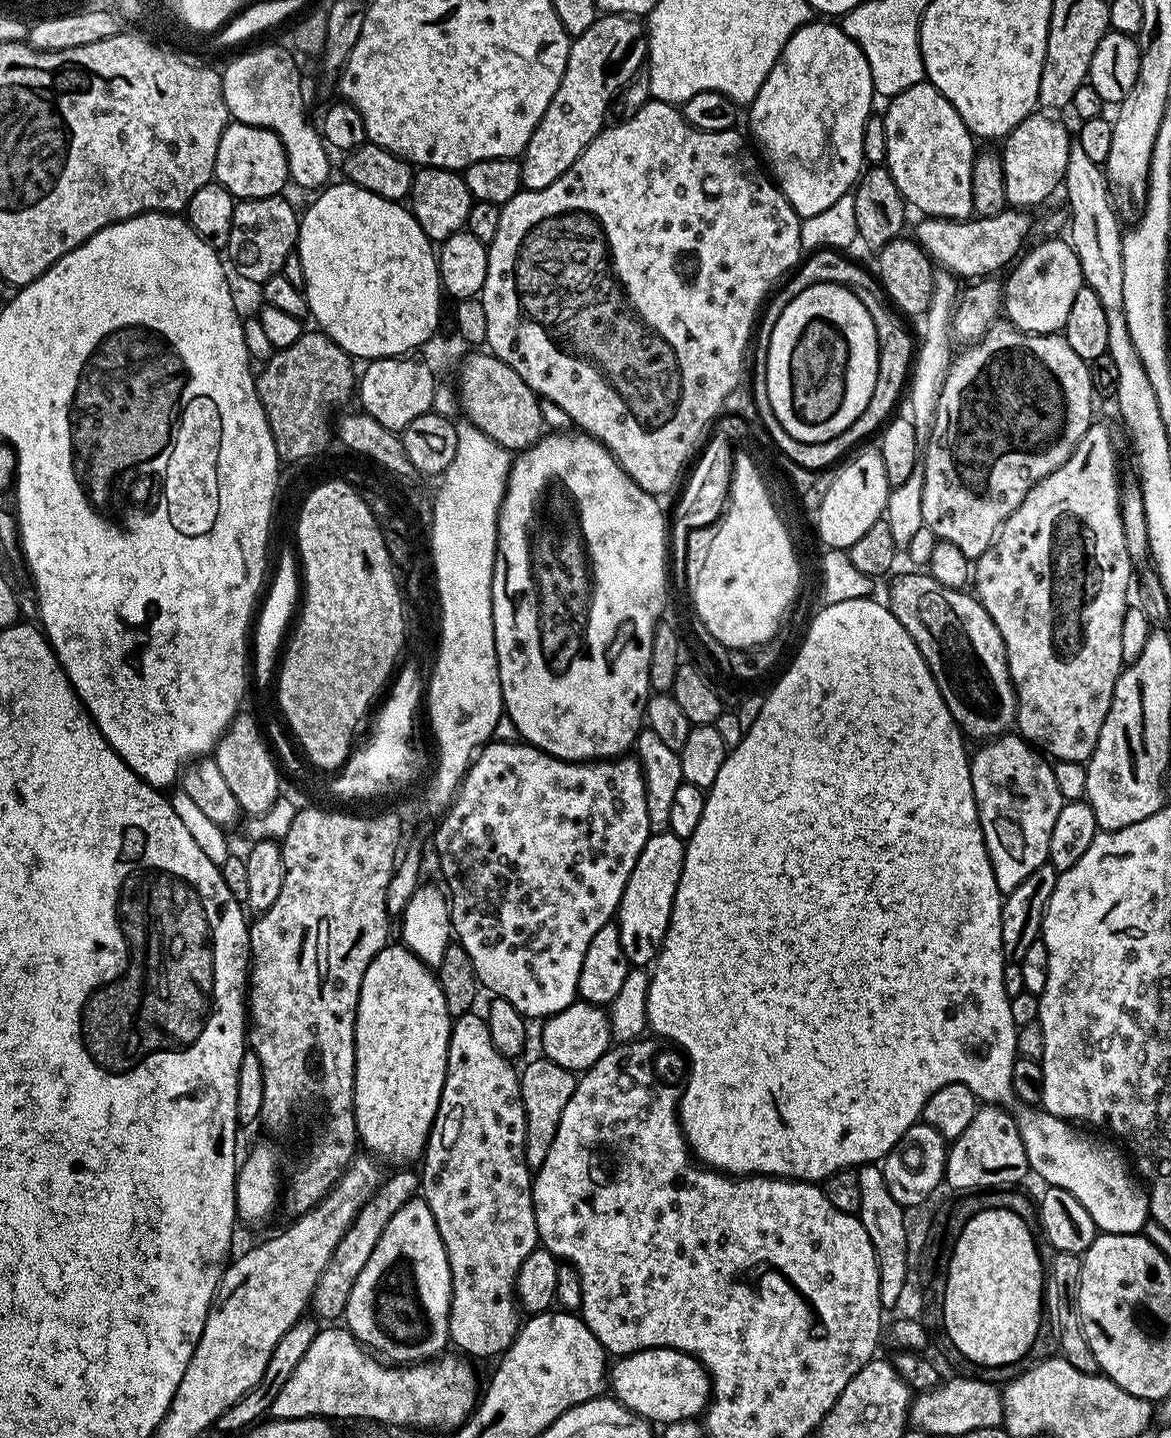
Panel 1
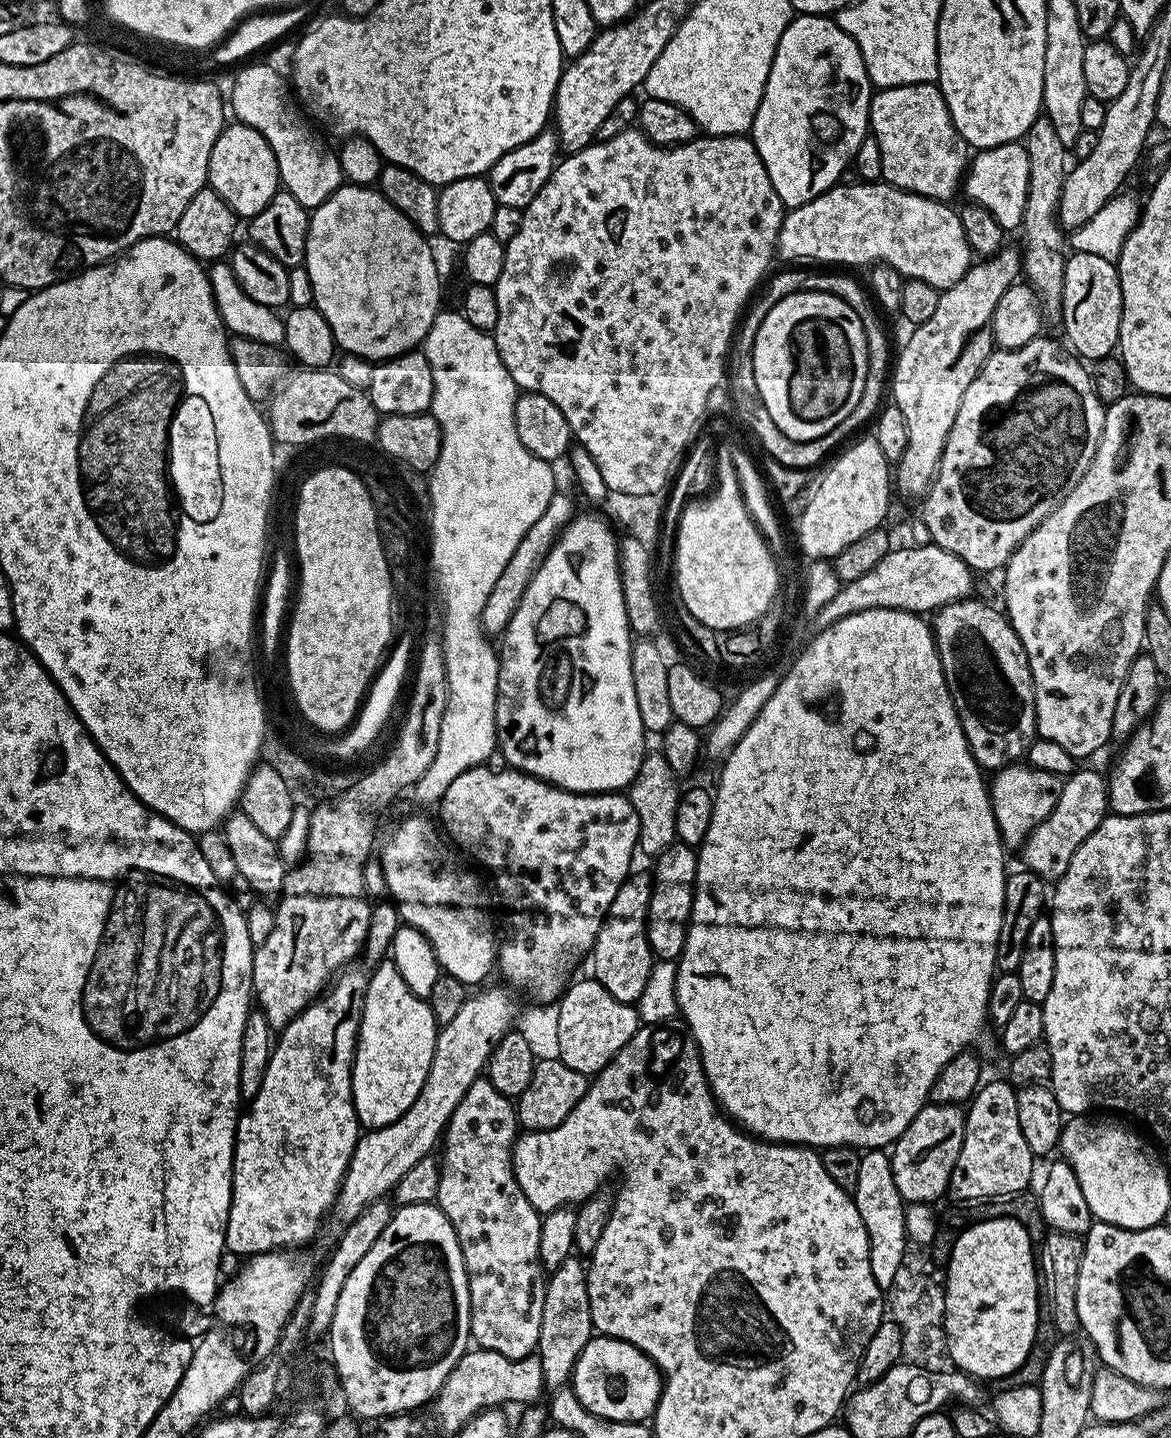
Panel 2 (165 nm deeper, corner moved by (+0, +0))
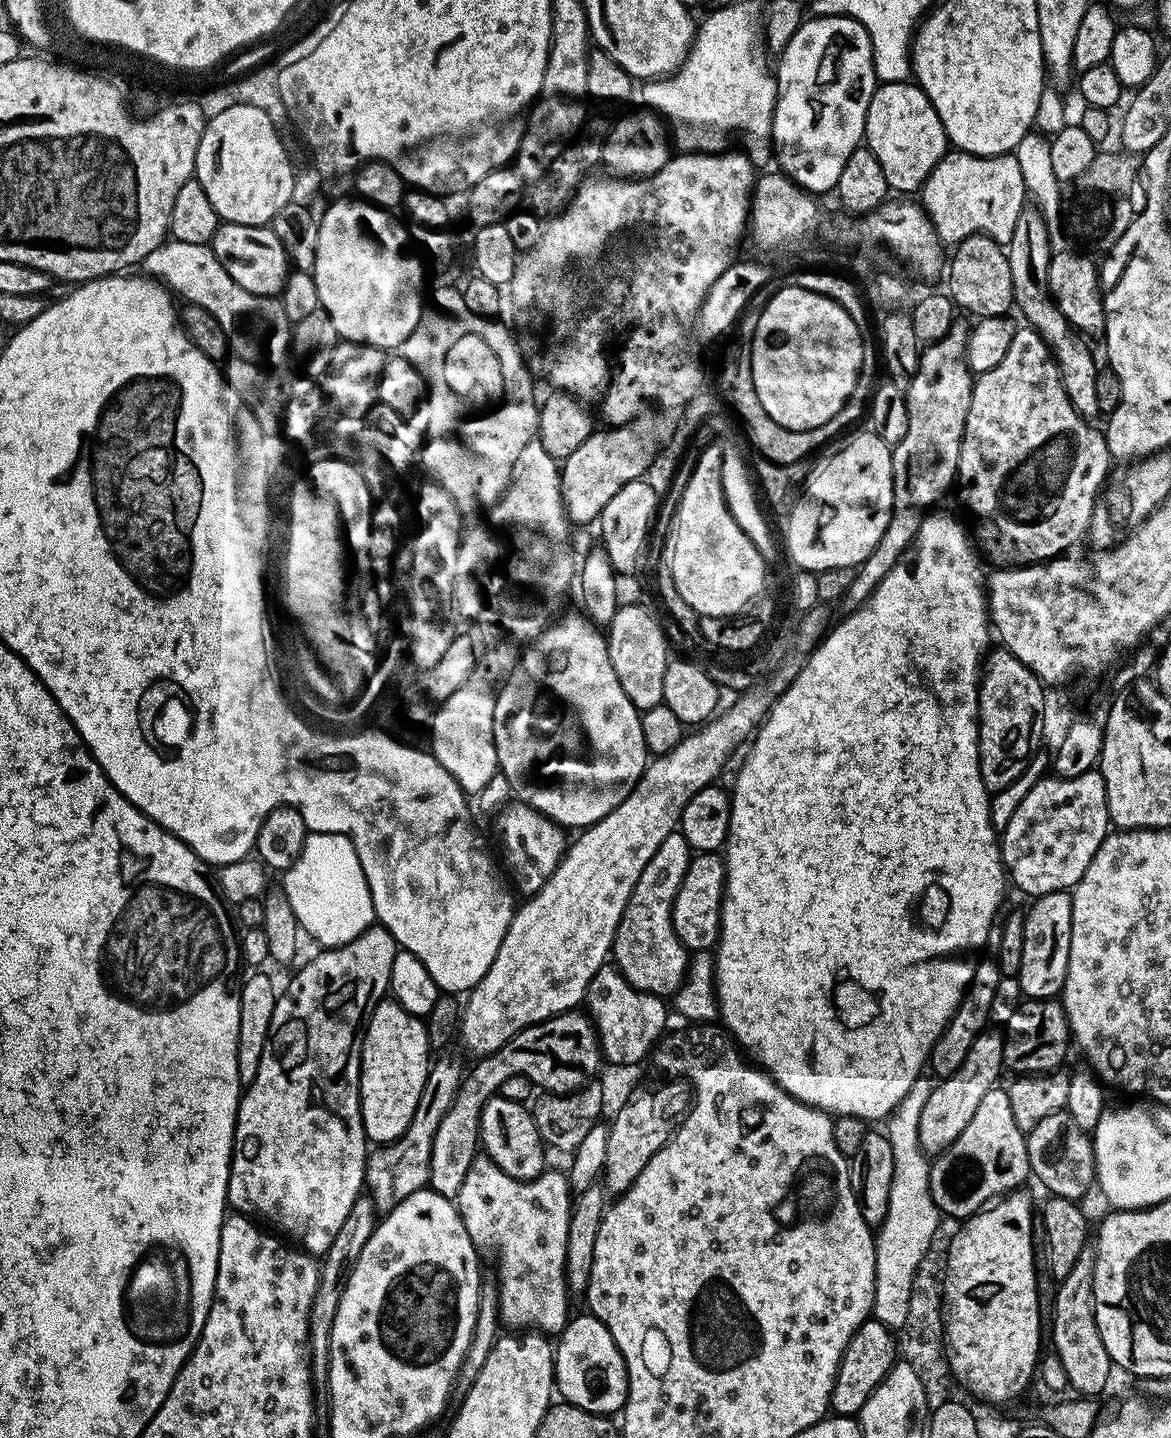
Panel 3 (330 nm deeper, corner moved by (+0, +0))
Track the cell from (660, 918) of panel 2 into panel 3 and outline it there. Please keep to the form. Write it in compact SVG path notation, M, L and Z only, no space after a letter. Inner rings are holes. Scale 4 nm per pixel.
M696 852L689 859L686 874L672 903L674 934L689 953L715 949L720 938L720 907L724 901L724 858L720 852Z

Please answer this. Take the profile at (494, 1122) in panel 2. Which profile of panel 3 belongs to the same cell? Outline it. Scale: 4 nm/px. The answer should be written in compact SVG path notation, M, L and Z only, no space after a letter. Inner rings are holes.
M477 1154L470 1166L470 1171L466 1173L466 1178L462 1181L462 1190L458 1190L454 1203L456 1209L460 1212L462 1222L466 1226L466 1234L470 1234L470 1242L475 1246L477 1253L485 1254L484 1252L490 1251L491 1248L496 1251L496 1277L494 1277L494 1283L498 1294L498 1306L500 1307L500 1323L505 1329L539 1330L544 1334L559 1334L567 1326L570 1319L570 1311L568 1312L570 1293L565 1284L564 1267L567 1260L567 1234L570 1231L573 1201L572 1186L568 1183L567 1175L563 1171L551 1172L551 1170L545 1170L535 1180L515 1180L513 1176L503 1172L487 1154Z

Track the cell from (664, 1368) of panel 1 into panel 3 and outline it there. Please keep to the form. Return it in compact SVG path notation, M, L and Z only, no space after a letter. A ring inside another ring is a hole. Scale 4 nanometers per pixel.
M591 1314L573 1315L554 1344L554 1388L567 1403L587 1412L619 1413L628 1397L628 1371L606 1326Z

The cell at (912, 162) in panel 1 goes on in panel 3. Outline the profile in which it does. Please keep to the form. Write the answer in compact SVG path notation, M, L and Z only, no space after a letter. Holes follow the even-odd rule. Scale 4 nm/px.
M901 82L899 84L881 83L870 98L870 106L866 114L864 140L878 158L878 166L882 166L882 174L886 174L889 189L896 194L912 194L915 190L923 189L926 178L938 166L938 162L949 151L950 141L946 130L942 126L942 118L938 118L938 110L930 102L928 95L915 82Z

